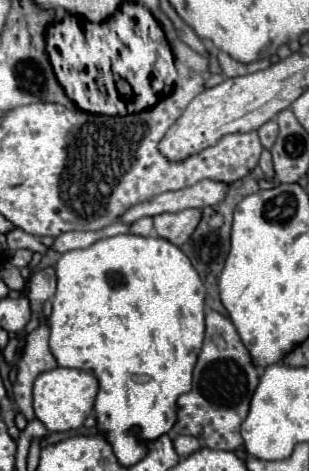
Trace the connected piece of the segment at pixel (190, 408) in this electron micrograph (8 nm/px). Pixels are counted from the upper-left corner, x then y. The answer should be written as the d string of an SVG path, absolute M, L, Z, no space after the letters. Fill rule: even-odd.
M208 311L206 337L194 367L192 391L180 395L178 399L178 421L174 425L174 433L192 435L200 441L202 447L234 451L242 445L240 425L248 413L248 405L258 379L260 371L252 365L252 359L242 345L232 321L218 311ZM194 413L200 419L194 419Z

